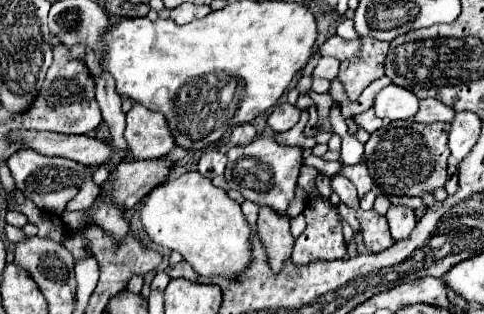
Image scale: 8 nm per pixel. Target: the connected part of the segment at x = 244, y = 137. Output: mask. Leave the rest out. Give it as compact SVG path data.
M247 123L247 125L237 125L237 127L233 129L233 133L231 133L231 143L233 143L233 145L247 145L247 143L251 143L251 141L255 139L255 135L257 135L255 125L251 125L251 123Z

